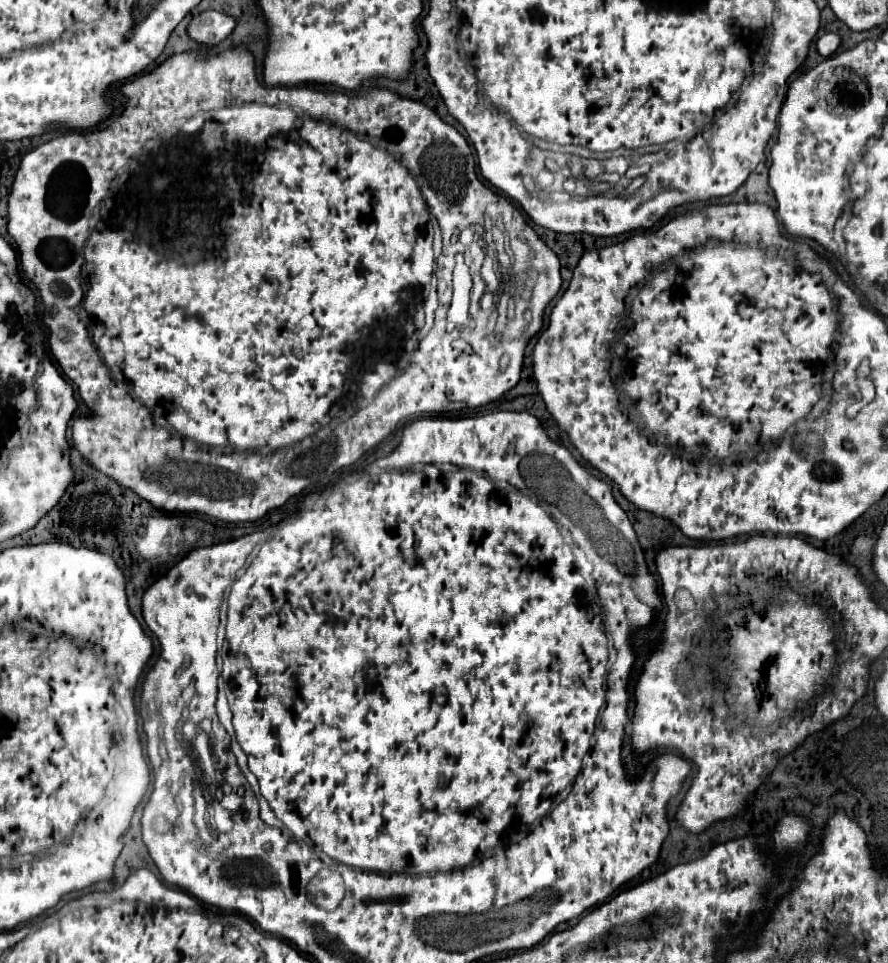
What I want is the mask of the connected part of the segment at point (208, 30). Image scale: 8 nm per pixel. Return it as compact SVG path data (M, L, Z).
M204 11L198 17L194 17L188 25L188 35L202 43L202 45L218 45L222 39L226 39L236 27L236 19L230 15L224 15L220 11Z

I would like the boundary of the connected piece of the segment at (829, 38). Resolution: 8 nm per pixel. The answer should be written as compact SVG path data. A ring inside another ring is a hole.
M826 33L826 35L822 35L822 37L816 41L816 47L818 47L818 53L820 53L822 57L830 57L830 55L836 53L836 49L840 47L840 43L842 43L840 35L836 35L836 33Z

